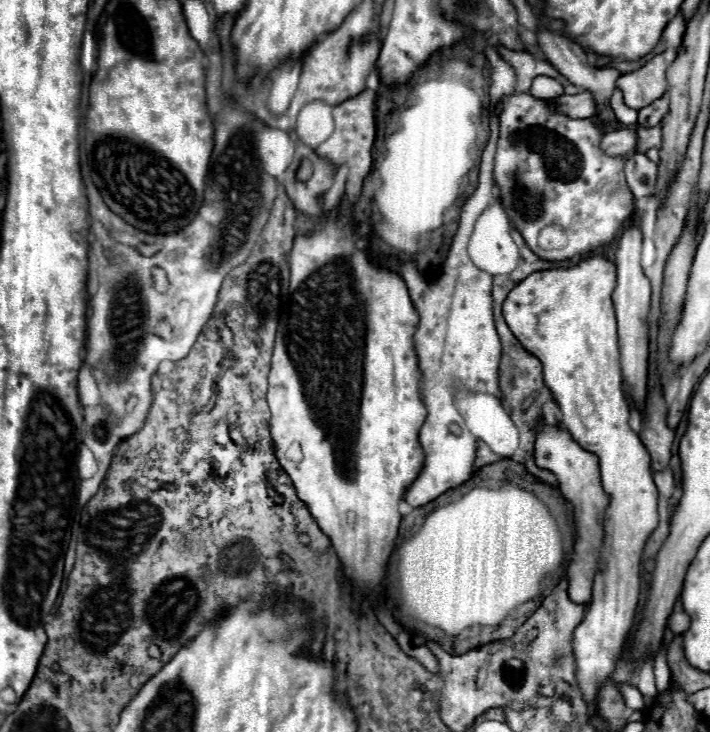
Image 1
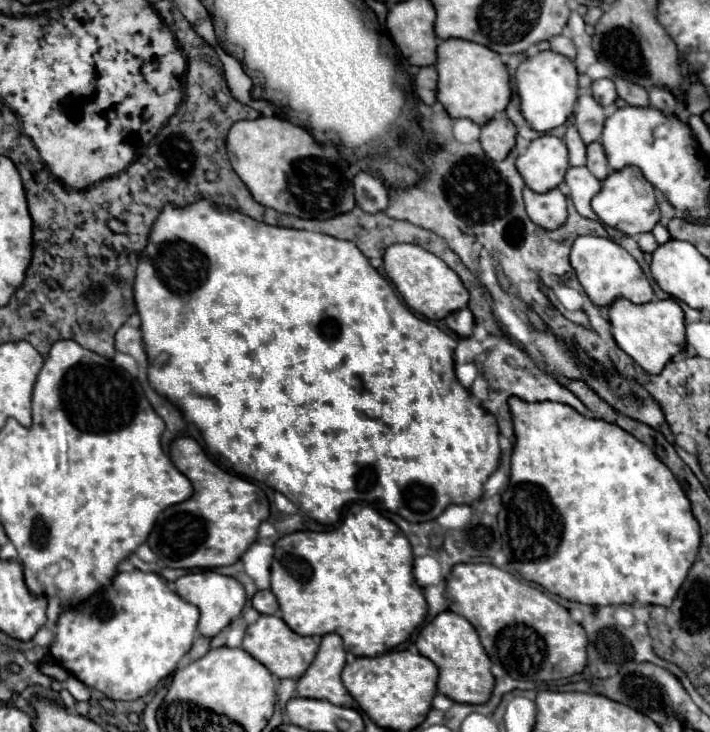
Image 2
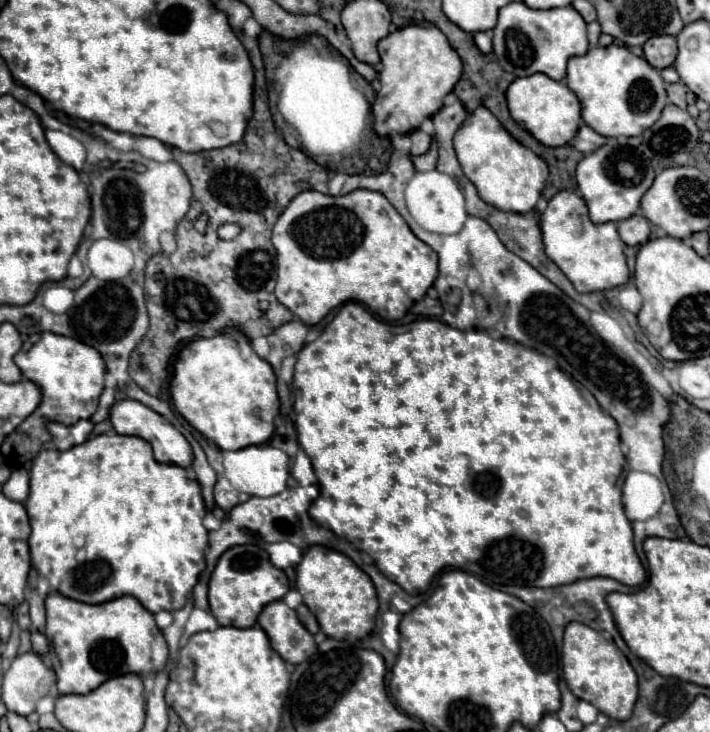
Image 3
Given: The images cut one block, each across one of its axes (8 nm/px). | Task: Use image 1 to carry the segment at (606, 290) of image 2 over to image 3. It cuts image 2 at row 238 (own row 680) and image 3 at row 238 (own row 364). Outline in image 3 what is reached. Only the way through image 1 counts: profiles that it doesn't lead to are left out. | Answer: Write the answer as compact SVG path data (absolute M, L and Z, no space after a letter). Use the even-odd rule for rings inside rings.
M562 190L548 202L540 228L546 256L566 274L578 292L610 290L628 282L630 274L624 256L624 242L616 232L616 224L594 224L588 218L586 202L574 192Z

